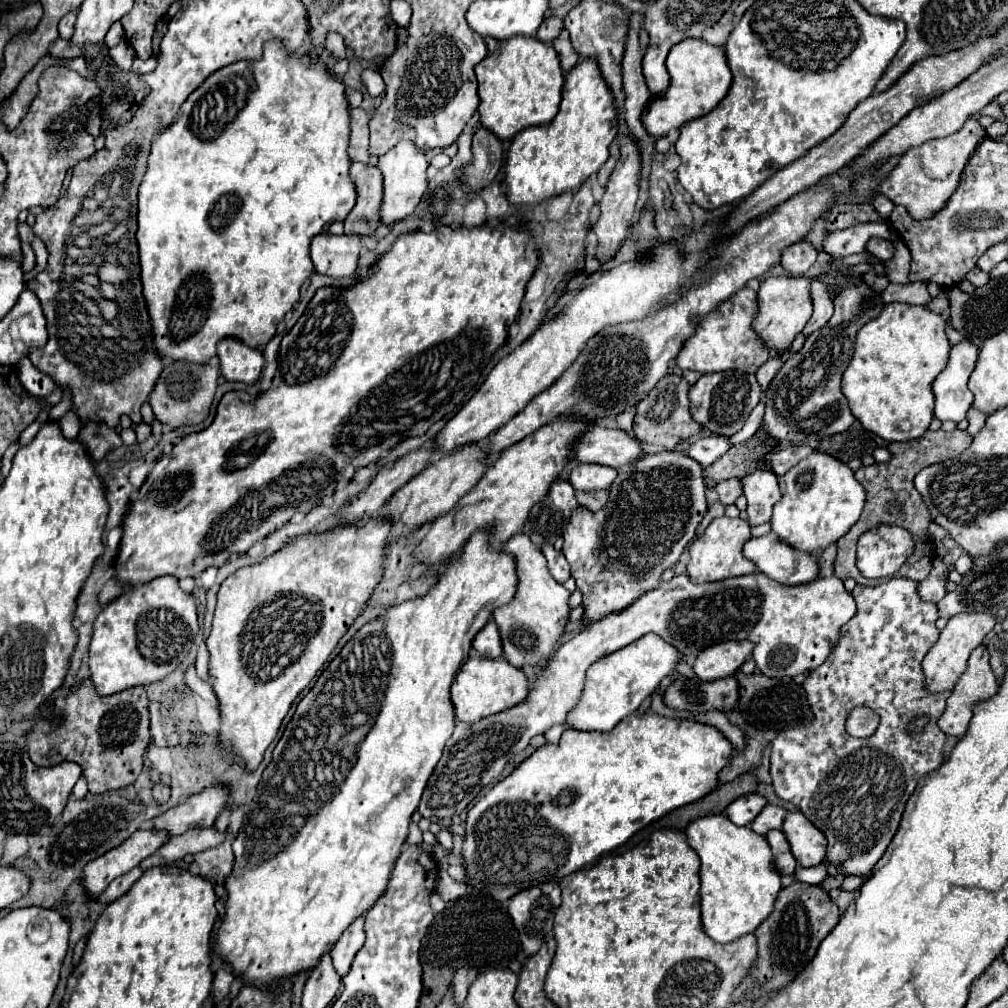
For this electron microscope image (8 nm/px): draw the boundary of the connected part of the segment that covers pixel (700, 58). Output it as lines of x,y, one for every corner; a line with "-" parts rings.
682,40
672,46
666,64
670,70
670,88
664,96
652,100
648,110
642,114
644,128
656,138
666,136
672,128
680,128
682,124
714,110
728,94
732,84
732,72
724,46
712,46
704,40

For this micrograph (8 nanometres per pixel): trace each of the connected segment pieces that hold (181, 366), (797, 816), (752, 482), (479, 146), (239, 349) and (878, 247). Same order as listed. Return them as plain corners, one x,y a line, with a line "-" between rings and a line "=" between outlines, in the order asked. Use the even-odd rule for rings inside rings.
168,362
166,368
160,374
160,380
150,394
150,406
156,414
156,418
170,426
172,430
180,426
200,424
208,418
212,398
216,394
216,378
218,378
218,364
188,364
188,362
=
788,812
782,832
790,842
790,850
798,864
810,868
818,866
824,860
826,838
810,820
804,818
802,812
=
756,470
746,478
740,478
744,496
748,500
748,522
750,526
758,526
770,522
772,508
780,500
778,478
770,470
=
480,126
472,140
474,160
464,168
464,184
470,190
488,186
502,166
502,142
484,126
=
226,338
218,344
220,374
230,382
254,384
264,368
264,356
256,348
246,348
246,344
=
870,238
870,242
866,244
866,250
882,262
890,260
892,254
894,254
894,246
888,240
882,240
882,238

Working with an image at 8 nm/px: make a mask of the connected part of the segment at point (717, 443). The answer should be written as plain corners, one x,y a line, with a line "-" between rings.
710,436
710,438
700,438
688,448
688,456
694,458
702,468
714,464
726,450
730,448
726,436

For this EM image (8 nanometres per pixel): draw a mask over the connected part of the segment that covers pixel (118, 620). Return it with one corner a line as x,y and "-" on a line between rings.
174,576
130,586
122,596
102,608
94,624
88,664
96,692
110,696
166,678
184,664
198,630
200,624
194,600
178,586

